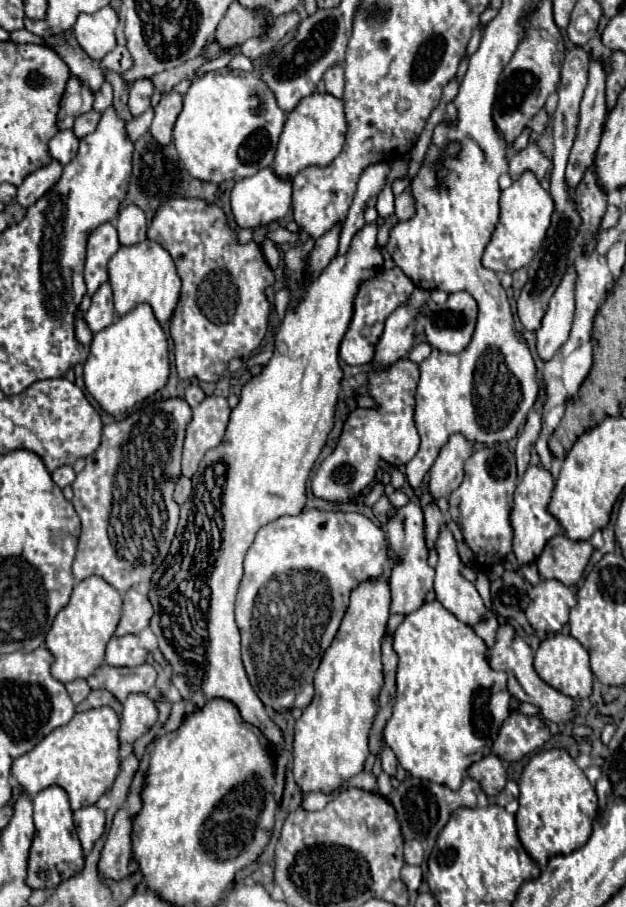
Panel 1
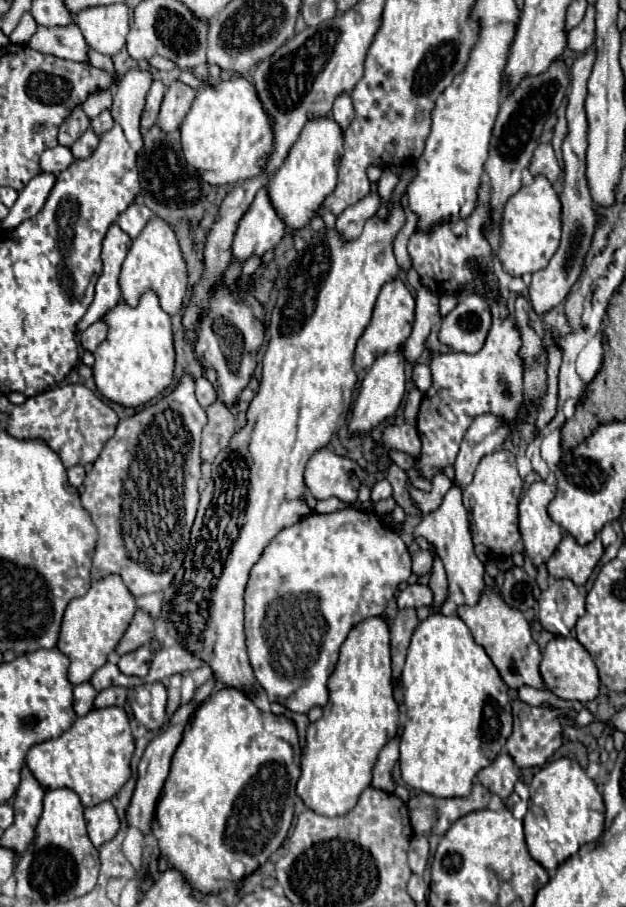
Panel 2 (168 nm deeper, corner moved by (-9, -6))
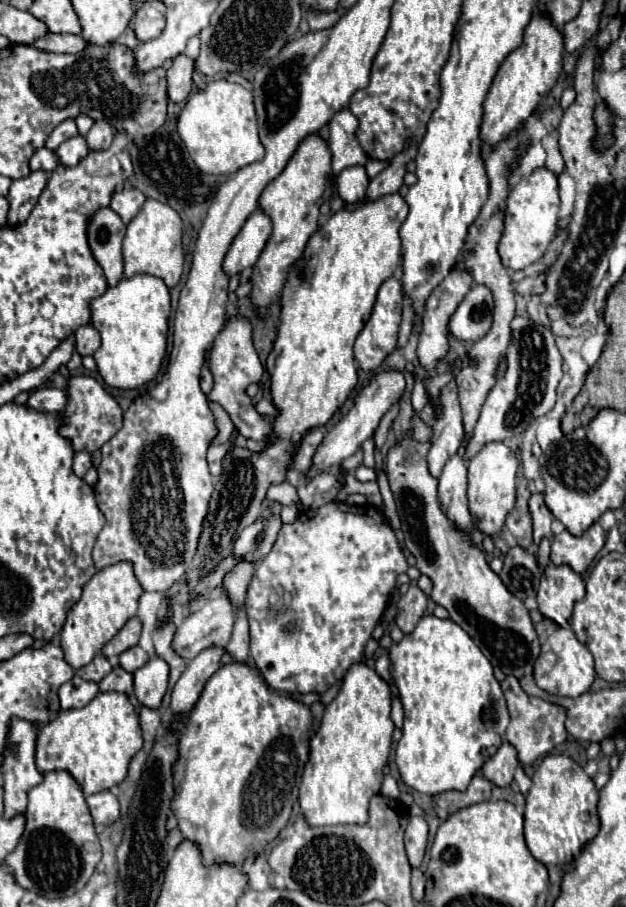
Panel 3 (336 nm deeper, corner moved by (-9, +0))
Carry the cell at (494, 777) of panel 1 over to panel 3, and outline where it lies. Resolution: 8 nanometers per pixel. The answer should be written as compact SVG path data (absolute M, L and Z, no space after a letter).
M503 741L503 745L497 749L497 753L489 761L485 761L485 765L481 767L481 773L491 783L495 783L499 787L507 787L513 783L517 765L519 765L517 751L513 749L513 745L509 745L509 741Z

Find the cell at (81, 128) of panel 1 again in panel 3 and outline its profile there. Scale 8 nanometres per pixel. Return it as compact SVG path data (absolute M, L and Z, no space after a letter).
M77 135L77 137L71 137L69 141L61 143L61 145L55 149L55 153L59 155L59 159L61 159L61 163L63 163L63 165L73 167L73 165L77 165L81 159L85 159L85 157L87 157L89 147L87 147L85 137Z

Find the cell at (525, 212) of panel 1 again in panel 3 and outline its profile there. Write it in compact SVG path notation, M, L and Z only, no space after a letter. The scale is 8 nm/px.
M539 167L529 177L523 177L507 197L505 231L499 241L499 255L503 259L503 265L517 271L539 261L557 233L557 217L559 217L557 175L551 173L547 167Z

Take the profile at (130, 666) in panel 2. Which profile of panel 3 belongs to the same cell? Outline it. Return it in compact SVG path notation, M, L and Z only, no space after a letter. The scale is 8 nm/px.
M139 645L127 649L125 653L119 655L119 665L121 665L127 673L135 673L135 671L141 669L147 661L149 661L149 655L147 655L147 651L143 651Z

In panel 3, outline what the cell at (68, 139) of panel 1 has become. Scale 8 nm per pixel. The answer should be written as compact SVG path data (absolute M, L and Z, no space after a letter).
M47 147L37 149L37 153L31 157L31 171L43 169L43 171L51 173L53 169L57 169L57 165L59 165L57 153L53 149L47 149Z

